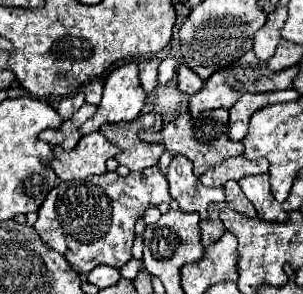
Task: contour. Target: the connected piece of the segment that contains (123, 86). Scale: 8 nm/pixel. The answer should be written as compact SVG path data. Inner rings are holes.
M134 62L112 70L104 82L102 102L98 104L96 114L80 126L80 134L86 136L100 130L104 122L116 124L136 120L144 106L144 98L146 94L140 90L138 66Z

